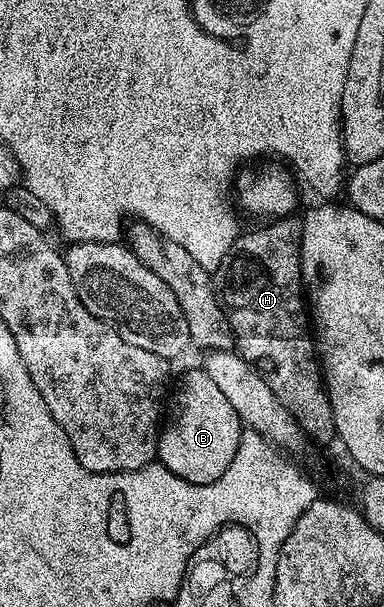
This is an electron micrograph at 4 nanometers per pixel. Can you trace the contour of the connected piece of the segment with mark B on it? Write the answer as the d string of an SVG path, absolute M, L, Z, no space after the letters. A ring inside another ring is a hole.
M196 366L181 378L177 388L175 385L174 395L170 400L170 408L171 404L172 413L169 416L167 413L166 423L160 429L160 441L156 447L159 463L164 464L166 470L170 470L178 478L191 484L209 484L222 478L222 474L226 474L227 468L230 467L230 462L234 462L234 454L238 454L242 431L240 418L230 406L229 399L221 393L217 383L210 378L209 374L204 372L203 367Z

